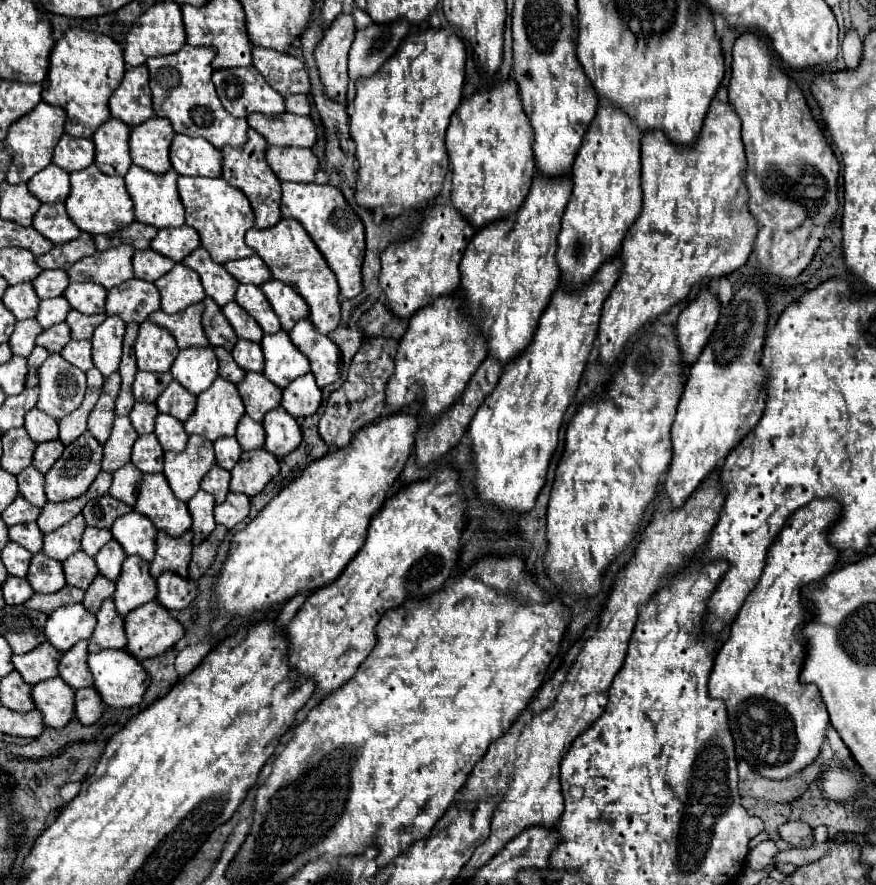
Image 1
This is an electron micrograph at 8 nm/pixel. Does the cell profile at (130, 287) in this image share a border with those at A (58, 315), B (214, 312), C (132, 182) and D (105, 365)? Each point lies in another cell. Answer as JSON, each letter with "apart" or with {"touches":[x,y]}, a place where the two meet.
{"A":"apart","B":"apart","C":"apart","D":{"touches":[119,317]}}

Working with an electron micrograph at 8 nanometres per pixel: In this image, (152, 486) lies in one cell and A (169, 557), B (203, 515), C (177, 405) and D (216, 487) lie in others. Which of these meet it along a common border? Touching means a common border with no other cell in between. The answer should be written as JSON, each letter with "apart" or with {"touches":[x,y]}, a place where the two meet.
{"A":{"touches":[171,534]},"B":{"touches":[190,514]},"C":"apart","D":"apart"}

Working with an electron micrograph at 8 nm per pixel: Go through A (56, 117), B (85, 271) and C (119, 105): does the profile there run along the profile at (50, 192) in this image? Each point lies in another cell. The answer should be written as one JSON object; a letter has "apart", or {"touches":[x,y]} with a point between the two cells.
{"A":{"touches":[38,172]},"B":"apart","C":"apart"}

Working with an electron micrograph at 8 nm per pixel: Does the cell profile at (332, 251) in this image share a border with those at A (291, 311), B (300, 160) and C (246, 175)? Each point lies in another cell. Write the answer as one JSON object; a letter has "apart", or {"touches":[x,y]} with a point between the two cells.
{"A":"apart","B":{"touches":[298,181]},"C":{"touches":[280,200]}}

